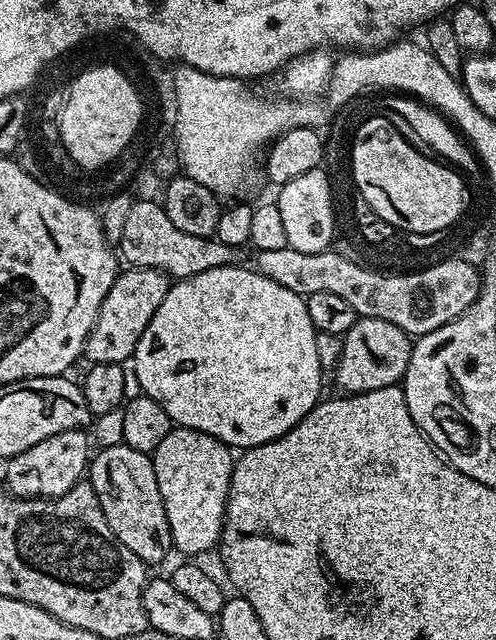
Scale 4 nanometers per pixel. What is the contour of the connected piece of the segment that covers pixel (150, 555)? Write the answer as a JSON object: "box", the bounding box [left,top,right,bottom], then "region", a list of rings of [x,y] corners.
{"box":[90,445,173,564],"region":[[[126,445],[103,447],[100,455],[93,457],[90,462],[90,481],[98,500],[102,504],[102,512],[114,532],[114,536],[134,552],[146,564],[164,562],[168,553],[173,553],[172,529],[168,523],[168,513],[162,500],[162,492],[158,488],[158,480],[154,476],[151,457]]]}

